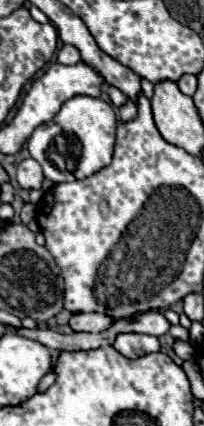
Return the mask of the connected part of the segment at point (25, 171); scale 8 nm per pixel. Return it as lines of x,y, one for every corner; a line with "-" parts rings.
28,158
28,160
22,160
18,164
18,184
22,188
26,188
26,190
40,188
42,180
44,180
44,174
42,174
42,168
36,160

